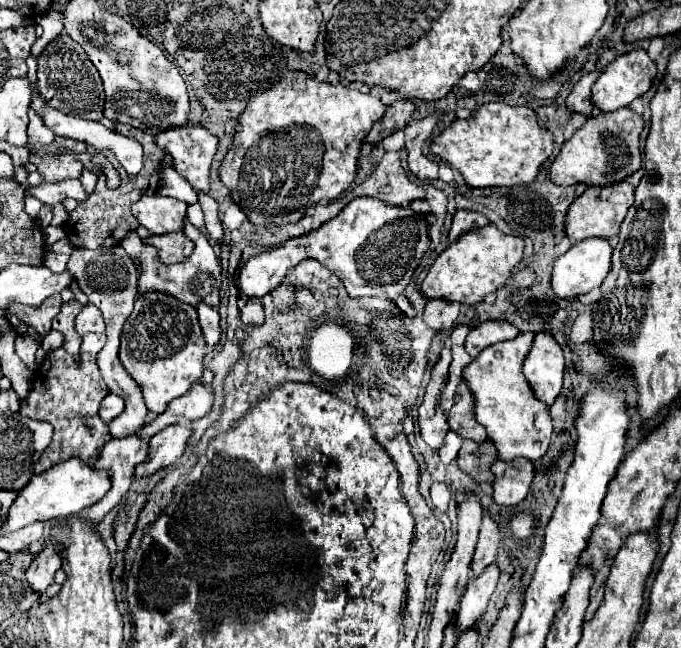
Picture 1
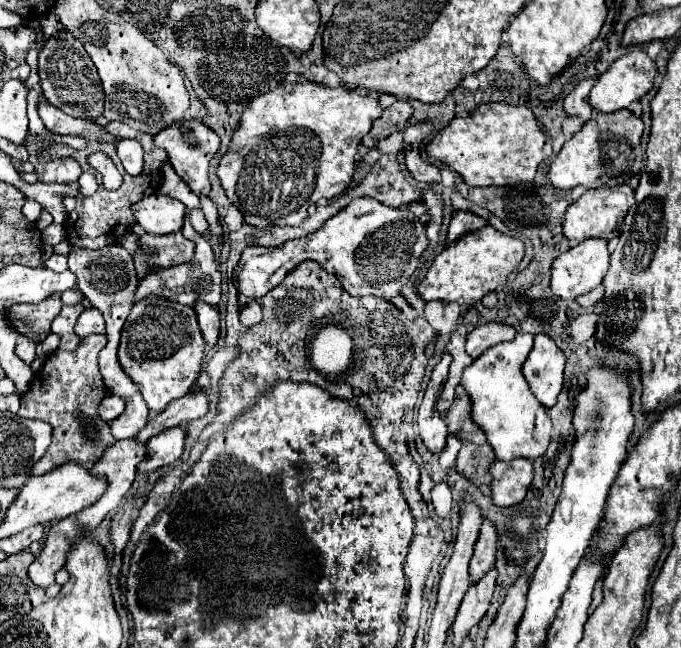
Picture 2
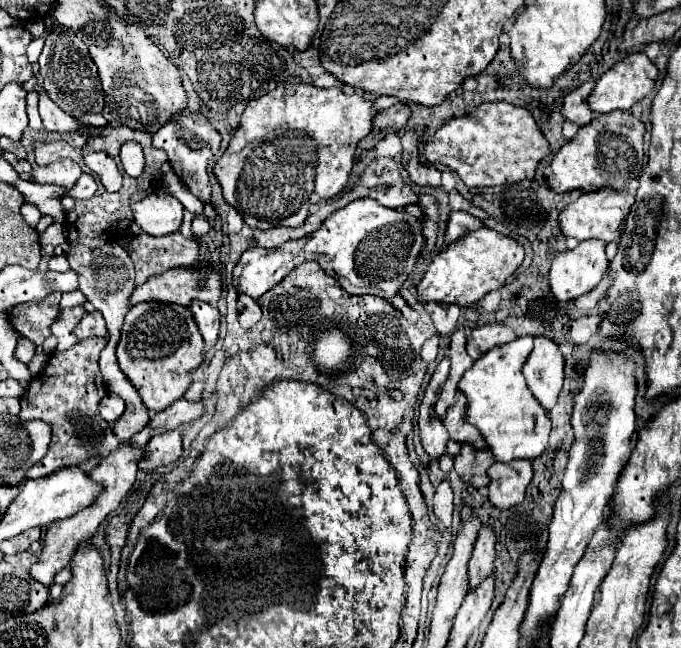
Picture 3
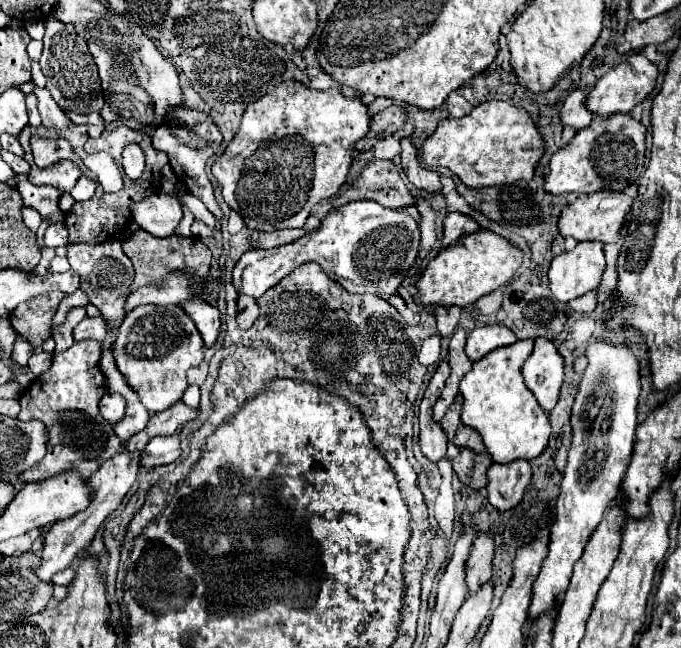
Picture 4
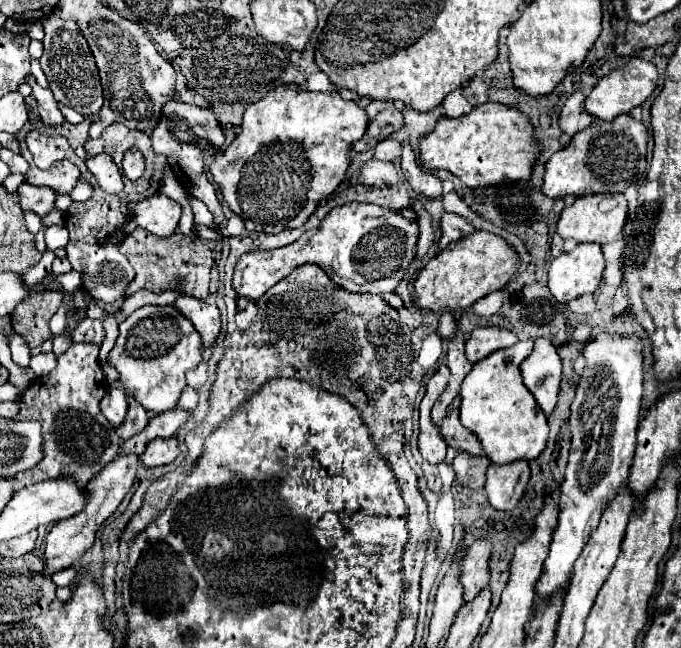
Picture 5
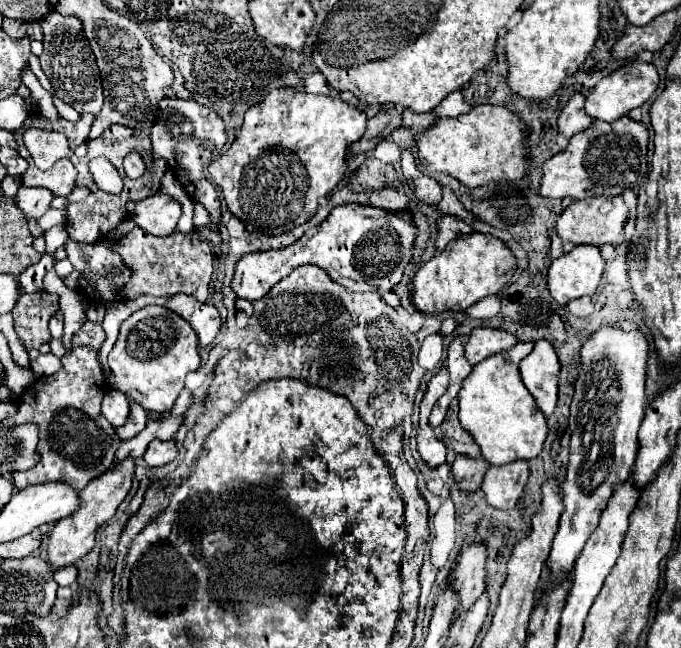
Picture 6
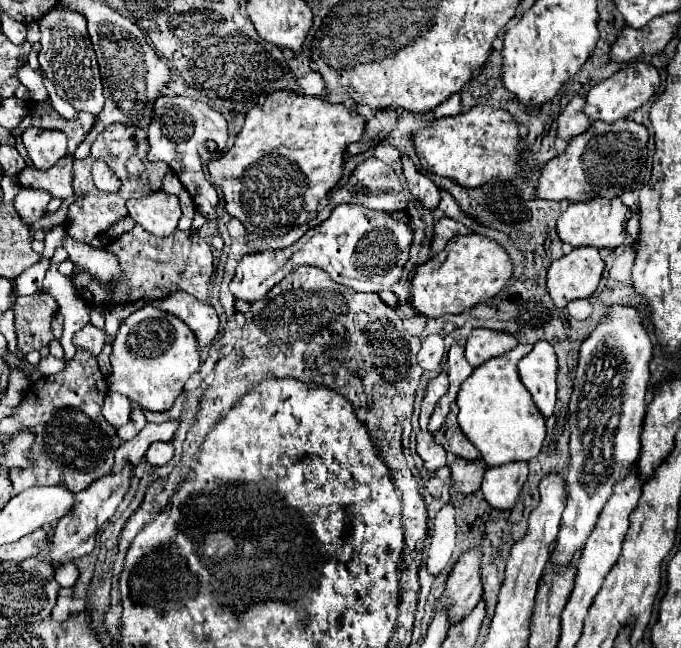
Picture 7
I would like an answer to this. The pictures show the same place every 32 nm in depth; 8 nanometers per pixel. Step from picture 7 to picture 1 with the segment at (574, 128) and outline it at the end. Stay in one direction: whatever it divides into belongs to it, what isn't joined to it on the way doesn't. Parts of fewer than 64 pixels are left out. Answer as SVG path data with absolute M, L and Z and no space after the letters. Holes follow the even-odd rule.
M592 70L592 72L584 74L584 76L576 82L576 86L572 88L572 92L570 92L568 98L566 98L566 106L568 106L572 112L588 114L588 112L592 110L592 100L590 100L592 94L590 94L590 88L592 88L592 84L596 82L598 76L600 76L600 72Z

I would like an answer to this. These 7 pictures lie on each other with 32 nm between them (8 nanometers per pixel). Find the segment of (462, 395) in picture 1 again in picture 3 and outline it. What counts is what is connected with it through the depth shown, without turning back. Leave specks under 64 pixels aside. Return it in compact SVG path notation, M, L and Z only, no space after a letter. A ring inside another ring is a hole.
M456 390L456 398L454 398L454 404L448 408L446 416L442 418L444 426L448 428L448 434L452 440L456 442L468 442L476 448L484 448L484 436L480 434L480 430L476 426L472 426L468 420L466 420L466 396L462 390Z

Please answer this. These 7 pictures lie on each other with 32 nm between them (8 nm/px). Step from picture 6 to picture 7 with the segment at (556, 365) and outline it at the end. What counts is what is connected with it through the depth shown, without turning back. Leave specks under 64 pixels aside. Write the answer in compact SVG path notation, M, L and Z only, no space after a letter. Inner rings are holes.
M536 342L532 352L518 362L518 374L526 390L532 394L538 410L548 418L556 404L556 374L558 362L552 344Z

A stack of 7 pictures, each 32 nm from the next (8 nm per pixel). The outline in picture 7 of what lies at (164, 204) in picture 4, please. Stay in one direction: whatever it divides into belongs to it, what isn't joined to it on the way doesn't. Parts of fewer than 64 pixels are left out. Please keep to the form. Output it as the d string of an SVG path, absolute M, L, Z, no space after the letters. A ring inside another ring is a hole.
M154 192L140 200L128 200L128 214L146 232L156 236L170 236L180 220L180 202L166 192Z

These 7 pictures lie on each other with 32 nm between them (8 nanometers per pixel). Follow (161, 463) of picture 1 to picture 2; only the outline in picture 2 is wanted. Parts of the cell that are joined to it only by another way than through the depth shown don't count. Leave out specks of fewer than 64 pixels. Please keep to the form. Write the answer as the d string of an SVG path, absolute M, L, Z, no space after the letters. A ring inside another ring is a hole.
M184 426L168 428L166 432L160 432L148 440L148 456L138 464L140 474L150 474L162 466L168 466L176 462L184 452L188 430Z

